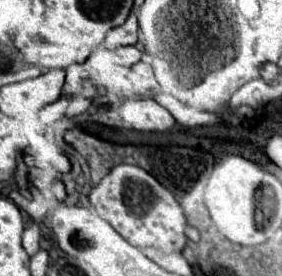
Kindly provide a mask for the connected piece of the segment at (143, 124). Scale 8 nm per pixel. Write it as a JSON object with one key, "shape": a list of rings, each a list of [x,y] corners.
{"shape":[[[124,100],[120,106],[122,120],[142,132],[166,132],[174,128],[174,116],[154,100]]]}

